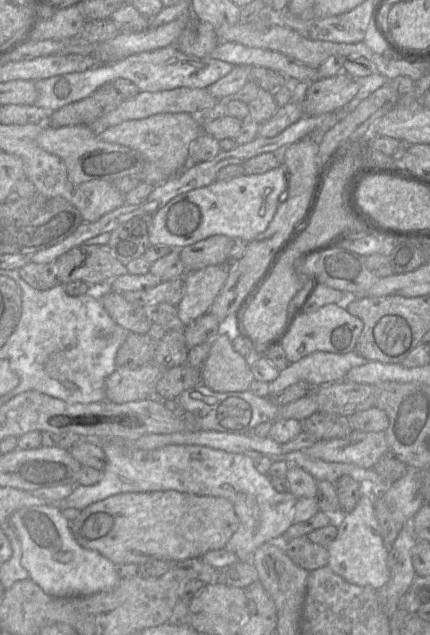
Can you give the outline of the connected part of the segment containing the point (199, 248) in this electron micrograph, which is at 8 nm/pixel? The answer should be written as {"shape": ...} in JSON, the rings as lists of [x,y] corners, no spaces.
{"shape":[[[213,235],[195,244],[173,249],[179,251],[185,271],[193,272],[212,265],[220,265],[229,257],[231,238]]]}

